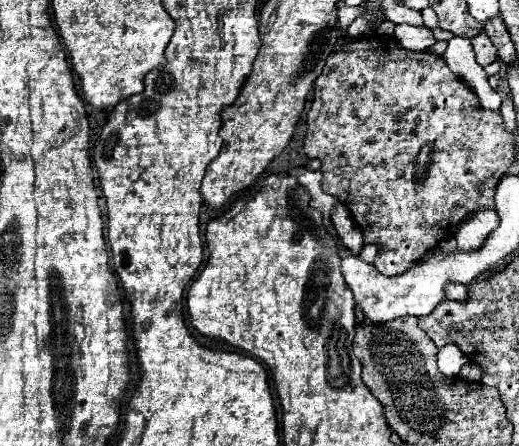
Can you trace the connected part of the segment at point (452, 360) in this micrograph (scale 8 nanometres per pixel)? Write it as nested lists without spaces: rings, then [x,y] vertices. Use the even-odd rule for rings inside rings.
[[[448,344],[448,346],[440,348],[440,352],[438,352],[438,368],[446,376],[458,376],[460,374],[460,368],[466,362],[468,362],[468,358],[454,344]]]

